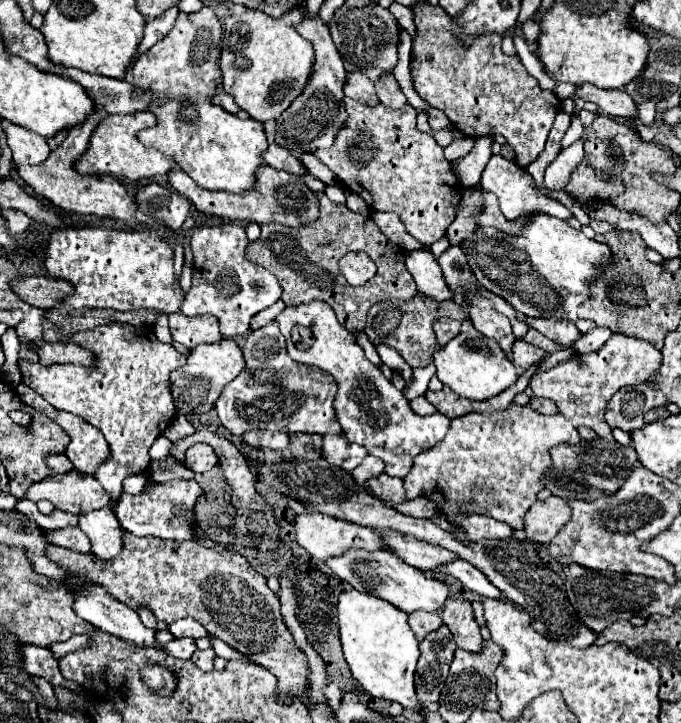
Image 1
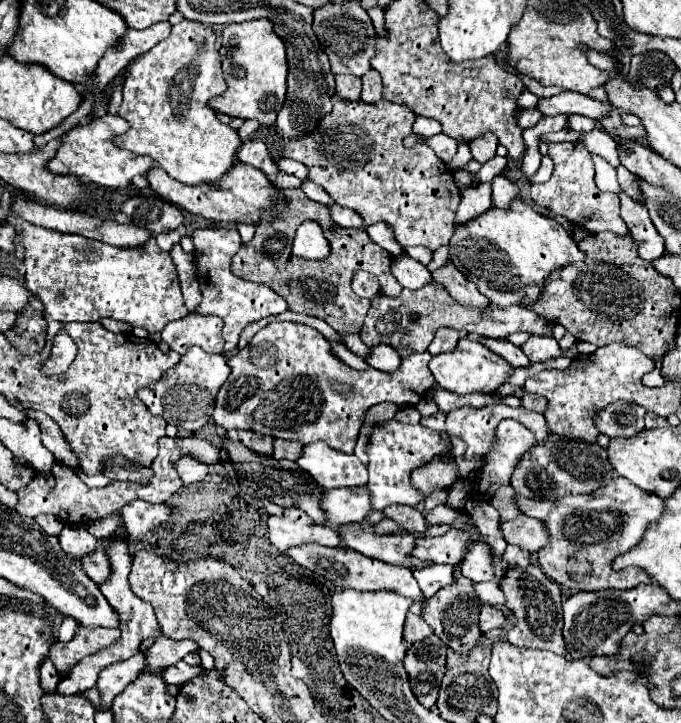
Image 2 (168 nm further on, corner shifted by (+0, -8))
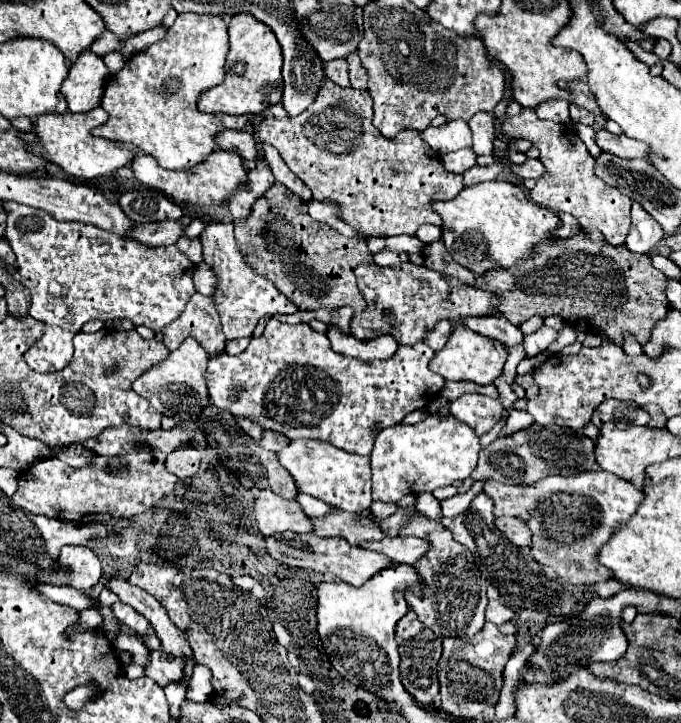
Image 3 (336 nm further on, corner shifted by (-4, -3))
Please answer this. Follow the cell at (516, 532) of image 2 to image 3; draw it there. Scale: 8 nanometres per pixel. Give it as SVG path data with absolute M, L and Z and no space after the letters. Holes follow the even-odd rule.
M497 517L495 519L497 529L517 547L527 547L529 545L529 527L525 527L525 523L521 523L519 519L513 517Z

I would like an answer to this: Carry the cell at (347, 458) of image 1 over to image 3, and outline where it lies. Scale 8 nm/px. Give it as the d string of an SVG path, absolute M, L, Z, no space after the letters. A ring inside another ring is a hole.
M295 439L289 441L285 449L277 453L279 463L293 475L295 485L301 493L307 493L323 503L331 505L337 511L365 513L371 505L371 487L369 487L369 457L353 455L343 449L333 447L325 441L315 439Z

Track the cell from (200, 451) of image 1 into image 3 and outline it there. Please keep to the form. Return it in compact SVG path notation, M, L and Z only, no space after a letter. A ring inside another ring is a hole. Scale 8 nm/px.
M179 447L177 451L171 451L165 459L165 467L177 475L179 479L187 479L187 477L193 477L197 471L199 471L199 451L195 447Z

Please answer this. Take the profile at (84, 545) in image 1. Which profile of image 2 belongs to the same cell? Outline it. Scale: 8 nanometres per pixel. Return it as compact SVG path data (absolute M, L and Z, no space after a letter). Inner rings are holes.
M97 548L95 552L83 556L77 562L85 570L85 574L97 584L101 584L101 580L105 580L105 576L109 576L109 562L105 560L105 552L101 552L101 548Z

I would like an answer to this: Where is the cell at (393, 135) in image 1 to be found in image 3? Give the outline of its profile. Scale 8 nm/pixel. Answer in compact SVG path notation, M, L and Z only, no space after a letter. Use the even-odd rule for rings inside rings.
M325 79L319 93L301 115L297 117L265 117L259 125L259 139L271 143L287 167L311 189L313 199L331 201L339 209L339 219L355 227L365 237L393 237L415 235L417 227L431 223L441 227L439 215L431 209L433 201L453 199L463 189L463 177L443 169L439 153L433 151L419 135L419 131L403 131L393 139L385 139L371 123L373 99L367 91L353 87L339 87Z

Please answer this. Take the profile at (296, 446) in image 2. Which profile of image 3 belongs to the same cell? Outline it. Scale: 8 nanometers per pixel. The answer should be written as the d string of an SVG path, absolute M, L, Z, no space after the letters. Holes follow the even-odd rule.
M263 431L263 439L259 443L261 447L265 447L267 451L281 451L281 447L289 445L289 439L285 439L285 435L277 435L275 431Z

